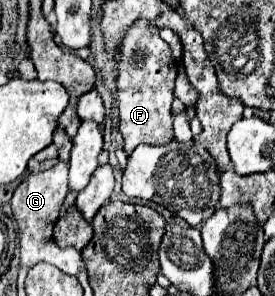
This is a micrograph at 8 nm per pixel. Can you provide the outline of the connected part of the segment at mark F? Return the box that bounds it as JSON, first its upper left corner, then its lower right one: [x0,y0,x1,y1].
[117,21,177,155]

